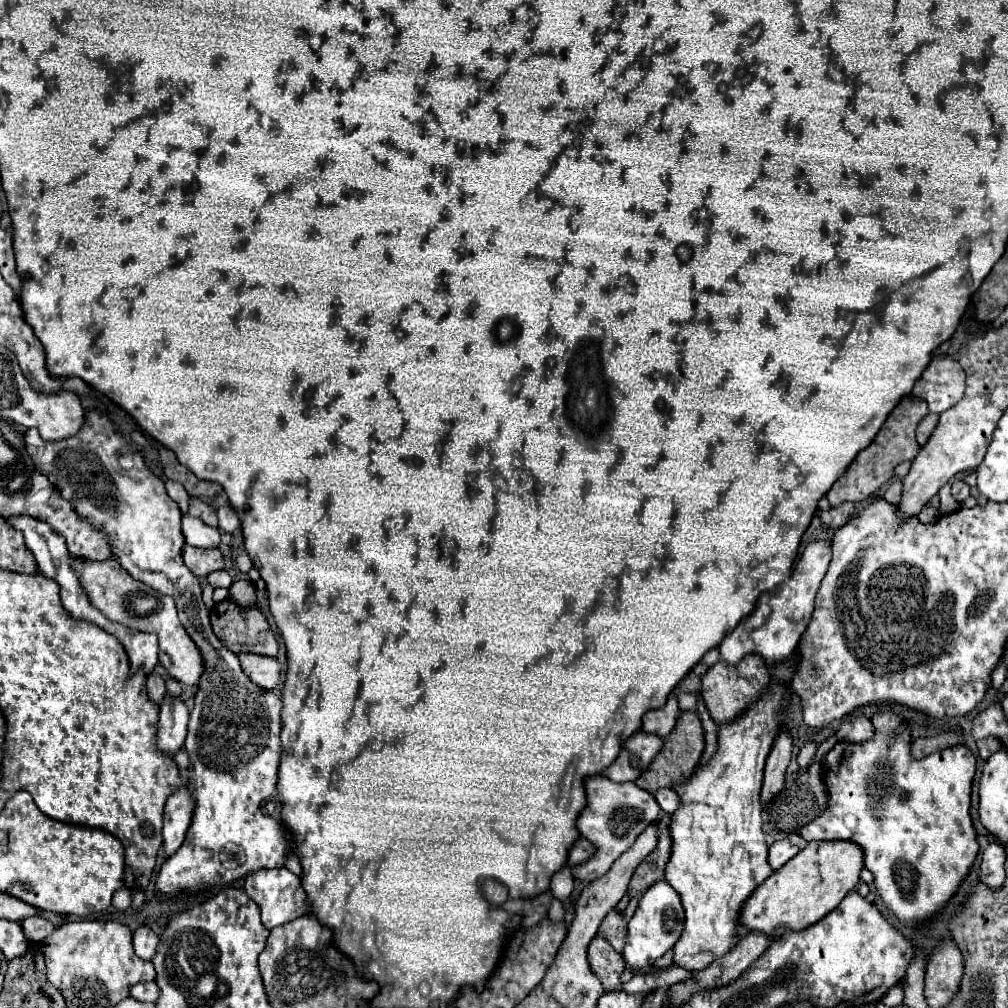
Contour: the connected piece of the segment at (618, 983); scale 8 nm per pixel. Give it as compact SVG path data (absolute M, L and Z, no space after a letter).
M596 935L590 941L588 963L590 963L590 969L596 973L596 977L600 979L600 983L602 983L606 993L622 989L622 973L626 969L626 963L624 963L622 955L616 953L606 943L604 937Z

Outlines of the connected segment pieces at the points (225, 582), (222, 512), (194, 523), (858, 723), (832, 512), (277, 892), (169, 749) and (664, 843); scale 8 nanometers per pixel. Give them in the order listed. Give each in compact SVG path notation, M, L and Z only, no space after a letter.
M214 571L214 573L208 575L208 583L210 583L214 589L216 589L216 587L226 587L226 589L230 589L232 577L230 577L226 571Z
M226 505L226 507L218 507L216 509L216 515L218 515L218 521L220 521L220 529L226 531L226 533L234 533L240 525L240 519L238 519L238 513Z
M188 515L182 517L182 533L186 543L192 547L218 547L220 545L220 531L216 527L208 527L200 523L200 519L192 519Z
M856 715L852 721L842 723L840 729L836 731L838 741L850 741L850 743L866 743L874 737L876 729L872 725L870 719L866 719L864 715Z
M844 503L844 505L838 505L838 507L830 507L828 511L822 511L820 517L830 529L838 529L852 519L854 511L856 511L856 507L852 503Z
M262 867L258 871L252 871L244 879L244 891L252 901L258 903L258 907L262 911L262 921L266 923L268 929L274 929L290 919L296 919L300 915L310 913L304 889L300 887L300 879L292 871L288 871L286 867L276 867L276 869Z
M164 697L160 703L160 719L158 719L158 731L156 731L156 747L160 753L174 757L186 741L188 733L188 715L190 711L182 703L182 699Z
M664 815L660 821L654 823L656 831L658 831L658 845L656 851L652 851L634 871L634 877L630 881L630 897L636 897L640 891L648 889L650 885L654 885L658 879L664 879L664 867L670 861L670 853L672 853L672 839L670 839L670 831L668 831L668 821L670 815Z

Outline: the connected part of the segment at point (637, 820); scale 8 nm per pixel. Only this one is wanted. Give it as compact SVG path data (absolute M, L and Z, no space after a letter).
M604 775L586 779L586 797L588 797L588 805L580 813L576 827L580 829L582 837L586 837L596 845L596 855L588 859L588 863L574 867L572 873L576 879L592 881L602 877L612 867L612 863L634 845L636 837L658 819L660 805L656 803L652 793L640 789L636 783L632 781L614 783Z

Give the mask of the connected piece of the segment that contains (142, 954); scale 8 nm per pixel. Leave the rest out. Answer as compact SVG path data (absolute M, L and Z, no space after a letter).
M140 925L134 931L134 951L140 959L152 959L156 945L158 945L158 935L148 927L148 925Z

